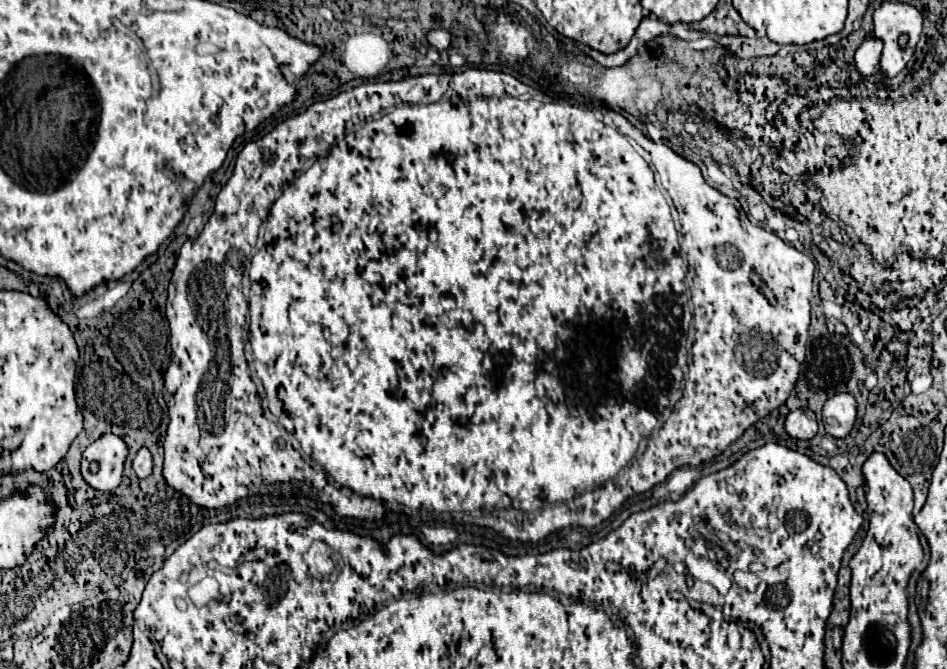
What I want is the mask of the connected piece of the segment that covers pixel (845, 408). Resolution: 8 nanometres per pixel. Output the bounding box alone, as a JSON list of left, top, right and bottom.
[822,394,856,438]

